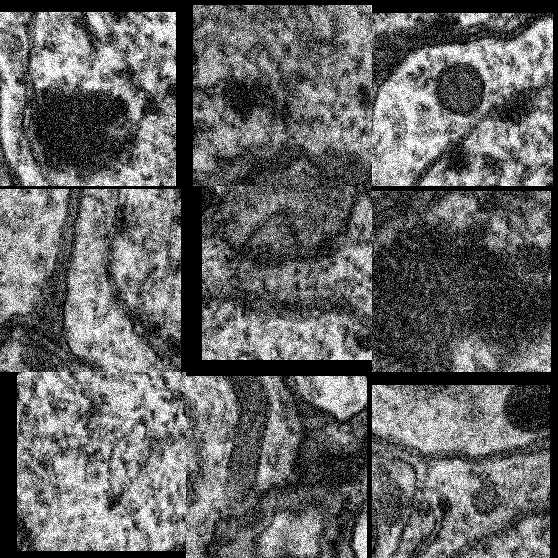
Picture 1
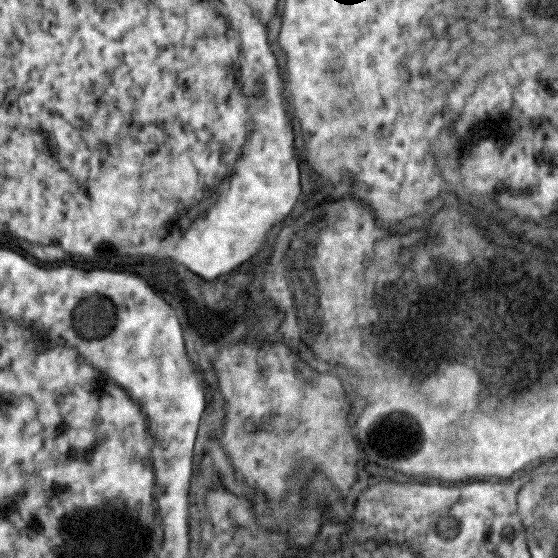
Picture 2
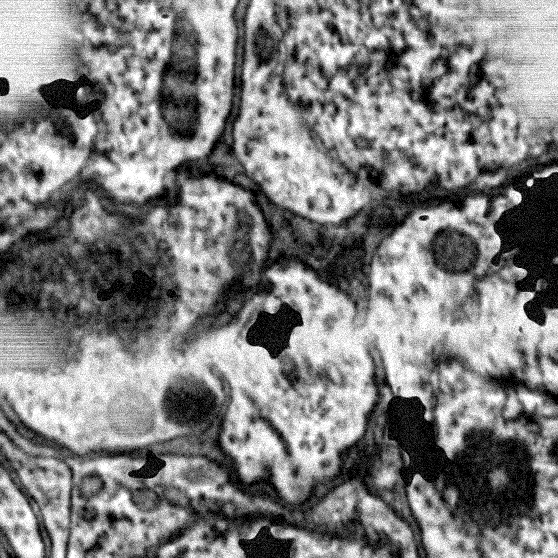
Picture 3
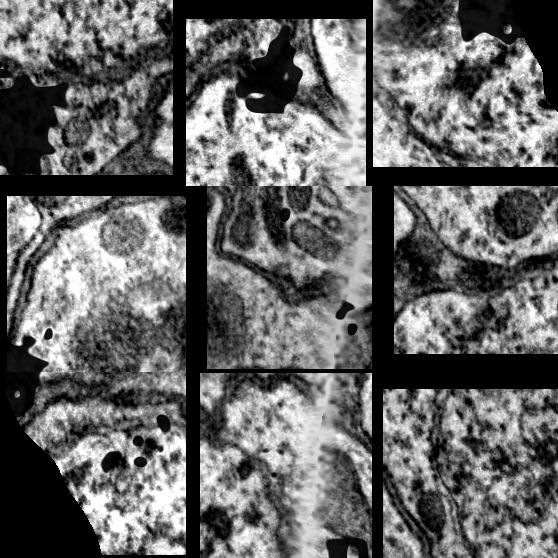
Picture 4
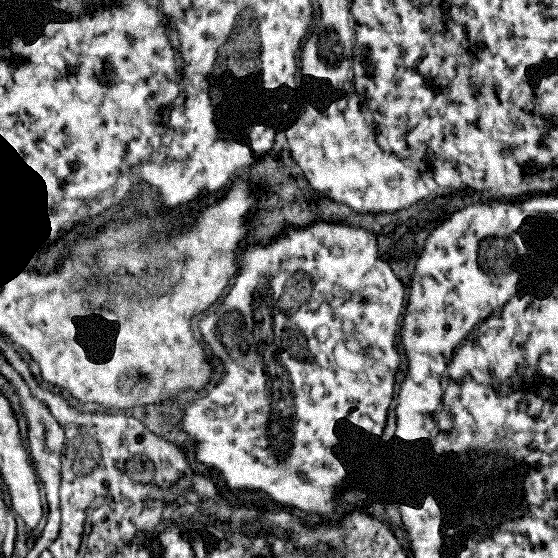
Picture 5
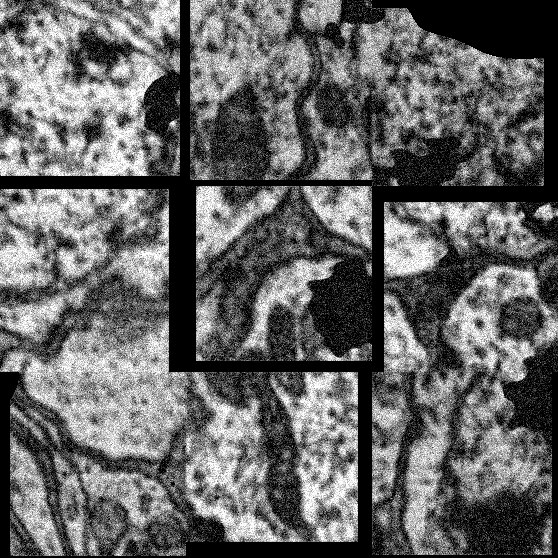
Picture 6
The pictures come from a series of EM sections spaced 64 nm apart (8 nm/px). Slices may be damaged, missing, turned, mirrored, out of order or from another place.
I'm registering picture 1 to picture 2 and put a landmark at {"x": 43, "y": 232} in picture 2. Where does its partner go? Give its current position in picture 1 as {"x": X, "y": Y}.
{"x": 158, "y": 540}

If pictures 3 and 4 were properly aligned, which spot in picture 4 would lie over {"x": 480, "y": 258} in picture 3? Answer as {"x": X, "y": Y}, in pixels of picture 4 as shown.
{"x": 536, "y": 195}

